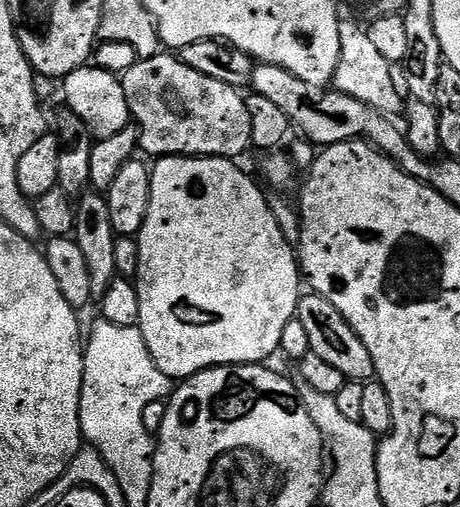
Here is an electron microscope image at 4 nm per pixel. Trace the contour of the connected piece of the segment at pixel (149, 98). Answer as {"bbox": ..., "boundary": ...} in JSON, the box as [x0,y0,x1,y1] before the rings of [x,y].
{"bbox":[123,54,253,158],"boundary":[[[158,54],[150,60],[138,59],[137,65],[123,76],[125,92],[129,96],[131,112],[138,128],[140,149],[153,155],[187,155],[194,158],[238,158],[250,151],[253,143],[253,114],[246,97],[230,84],[207,78],[191,66],[184,64],[176,55]]]}

